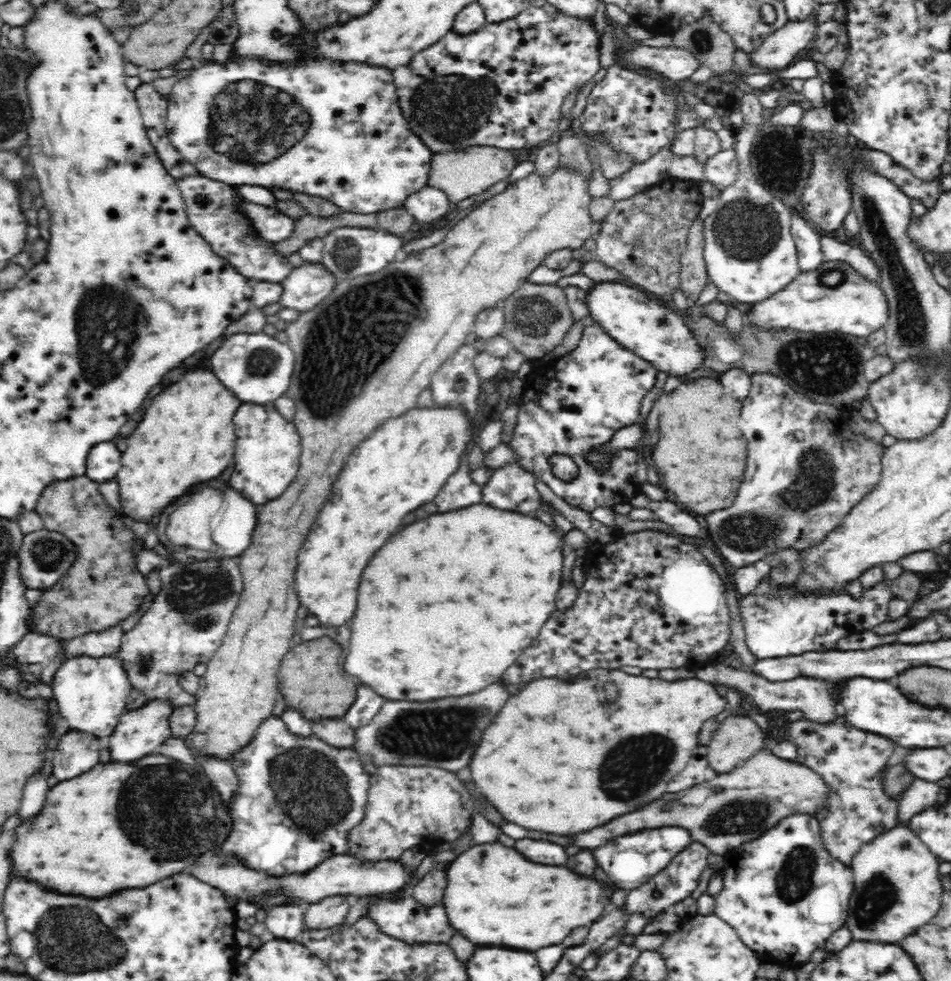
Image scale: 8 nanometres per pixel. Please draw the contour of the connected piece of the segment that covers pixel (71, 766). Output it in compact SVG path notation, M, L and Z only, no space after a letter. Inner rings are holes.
M68 731L58 740L54 754L54 776L58 780L74 778L98 764L101 740L91 734Z

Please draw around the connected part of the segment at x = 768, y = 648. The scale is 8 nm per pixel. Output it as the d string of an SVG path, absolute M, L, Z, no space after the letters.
M886 581L874 586L873 590L864 590L860 598L854 598L846 591L840 595L809 595L802 597L792 590L779 590L761 582L754 592L743 597L739 610L745 631L745 643L754 659L781 658L796 656L807 652L824 652L833 648L833 644L844 636L870 631L886 622L889 604L893 600Z

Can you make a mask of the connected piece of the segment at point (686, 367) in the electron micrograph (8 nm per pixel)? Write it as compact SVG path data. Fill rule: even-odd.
M597 282L587 291L584 304L588 308L588 315L593 324L599 326L607 336L613 338L623 348L653 363L656 370L684 378L686 374L702 367L701 362L705 353L699 347L701 341L694 337L693 331L685 324L683 317L678 315L678 311L666 308L656 300L650 300L648 294L638 288L618 282Z

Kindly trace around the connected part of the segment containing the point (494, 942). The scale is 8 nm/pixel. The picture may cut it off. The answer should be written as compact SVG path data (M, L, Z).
M498 842L473 845L446 866L446 884L442 895L446 916L452 928L474 944L538 950L542 946L558 944L572 928L594 922L602 908L612 908L610 892L602 892L596 880L580 878L564 866L534 864L520 856L514 848L506 848Z

